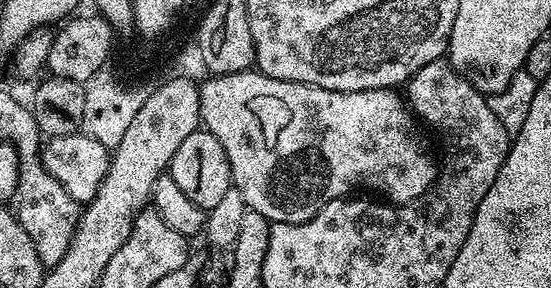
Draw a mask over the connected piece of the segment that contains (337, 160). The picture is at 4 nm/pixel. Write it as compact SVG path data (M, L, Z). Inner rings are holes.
M249 69L242 73L230 73L205 78L205 83L199 84L200 89L200 121L203 130L214 133L218 141L222 141L222 149L226 149L226 157L230 161L230 173L232 174L232 186L244 199L247 210L262 213L269 223L305 223L310 221L330 201L342 199L353 194L355 187L369 187L377 191L377 196L383 197L389 204L399 205L409 203L422 193L426 193L436 182L438 170L437 160L432 159L428 147L424 144L424 135L420 132L421 124L408 106L405 96L399 90L379 87L378 89L366 89L365 91L331 91L315 87L309 83L291 83L264 75L258 69Z

